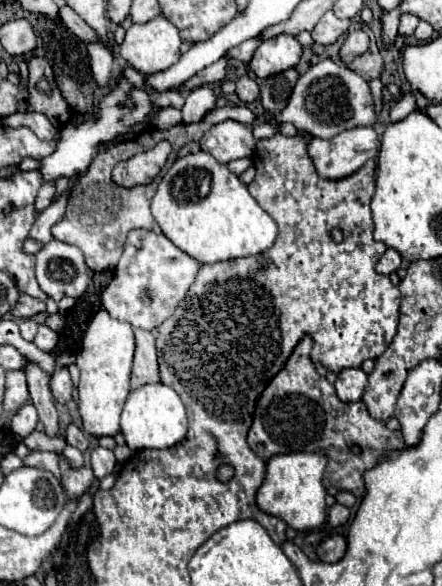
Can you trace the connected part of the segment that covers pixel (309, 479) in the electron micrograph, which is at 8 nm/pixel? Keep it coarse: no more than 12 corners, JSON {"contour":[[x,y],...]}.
{"contour":[[280,454],[256,494],[296,532],[326,520],[326,456]]}

